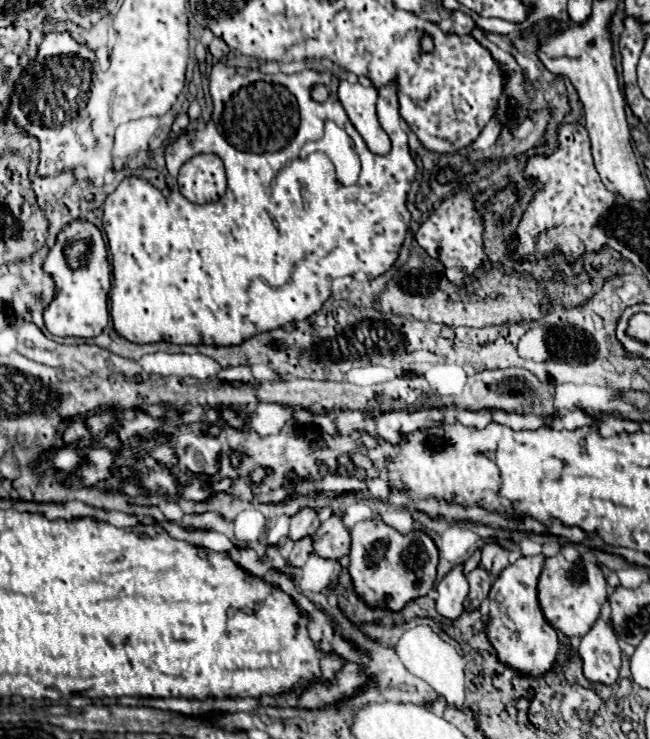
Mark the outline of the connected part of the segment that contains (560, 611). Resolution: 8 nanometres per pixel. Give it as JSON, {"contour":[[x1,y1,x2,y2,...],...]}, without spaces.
{"contour":[[558,553,558,555,546,559,546,565,544,565,542,575,540,575,540,581,538,581,538,599,540,599,542,611,544,611,544,615,546,615,546,619,550,621,552,627,560,629,566,637,572,637,572,635,582,637,596,623,596,619,600,615,600,607,602,607,602,603,608,597,608,591,606,589,608,589,608,583,604,579,604,573,602,573,600,565,594,559,578,559,576,563,568,563,564,559,564,555]]}

